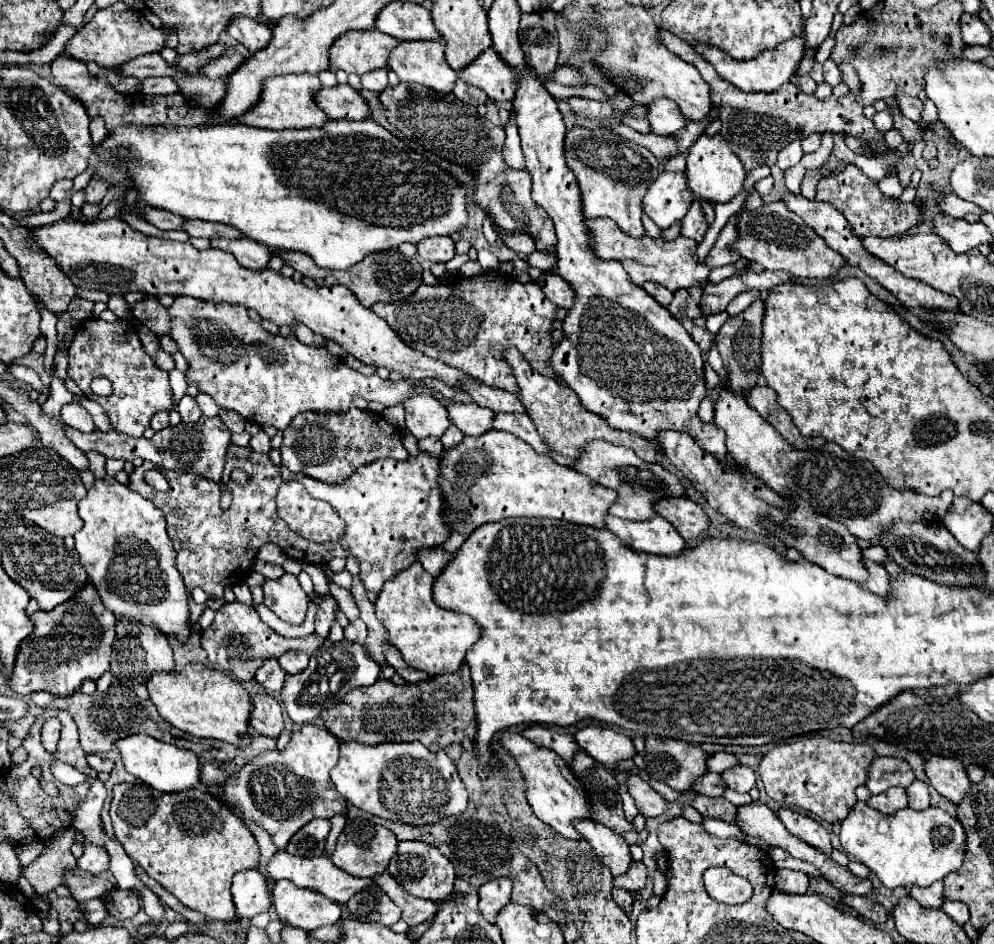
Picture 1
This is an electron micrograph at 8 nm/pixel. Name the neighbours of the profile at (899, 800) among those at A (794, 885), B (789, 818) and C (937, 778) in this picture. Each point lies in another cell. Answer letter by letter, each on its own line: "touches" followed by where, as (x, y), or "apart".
A: apart
B: apart
C: apart

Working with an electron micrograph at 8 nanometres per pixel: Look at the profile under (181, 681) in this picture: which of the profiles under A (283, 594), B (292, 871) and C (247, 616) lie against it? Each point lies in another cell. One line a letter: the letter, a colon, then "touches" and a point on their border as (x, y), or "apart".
A: apart
B: apart
C: touches (226, 674)

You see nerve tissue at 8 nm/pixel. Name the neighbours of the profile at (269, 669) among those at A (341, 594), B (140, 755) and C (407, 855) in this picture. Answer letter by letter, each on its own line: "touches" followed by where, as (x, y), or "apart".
A: apart
B: apart
C: apart

